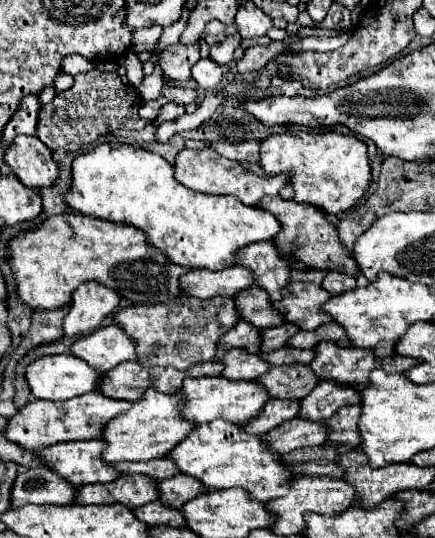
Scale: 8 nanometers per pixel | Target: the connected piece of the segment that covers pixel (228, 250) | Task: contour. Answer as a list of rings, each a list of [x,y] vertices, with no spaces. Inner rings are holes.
[[[104,143],[94,151],[84,153],[72,163],[72,189],[66,193],[66,203],[84,215],[114,221],[114,223],[132,223],[142,229],[150,239],[150,245],[158,247],[168,255],[170,261],[190,267],[190,269],[226,269],[236,265],[234,255],[256,241],[270,241],[278,235],[282,225],[270,211],[260,211],[260,207],[248,207],[234,197],[206,195],[196,193],[174,179],[174,165],[164,157],[150,153],[146,149],[130,149],[126,143]]]

